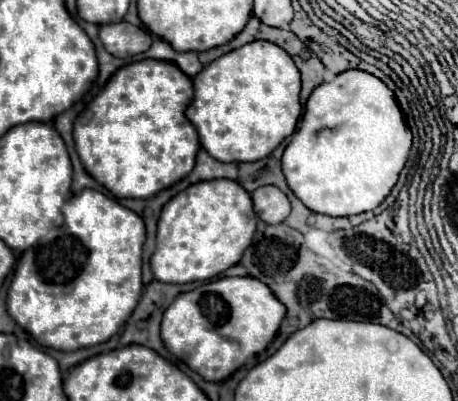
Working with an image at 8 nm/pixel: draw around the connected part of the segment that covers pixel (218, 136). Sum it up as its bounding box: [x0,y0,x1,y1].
[187,41,301,163]

